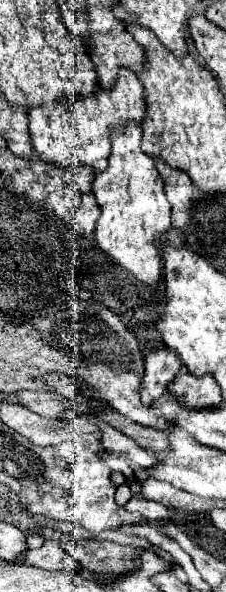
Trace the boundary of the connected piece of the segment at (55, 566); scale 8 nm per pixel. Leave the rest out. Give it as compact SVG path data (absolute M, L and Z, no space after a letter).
M49 539L39 549L27 551L25 561L33 563L37 567L49 569L49 571L59 571L59 569L79 571L81 569L81 565L71 555L67 555L67 551L59 539Z

